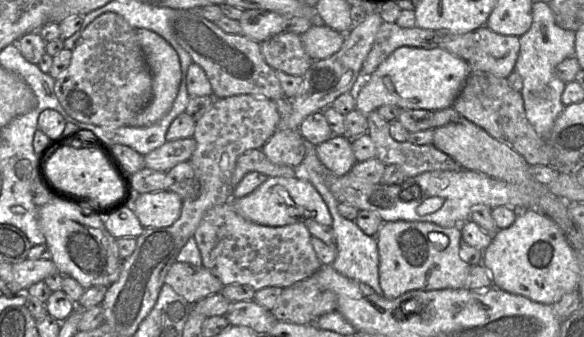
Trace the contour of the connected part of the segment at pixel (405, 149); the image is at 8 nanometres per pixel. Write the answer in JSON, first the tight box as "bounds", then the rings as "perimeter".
{"bounds":[367,110,462,179],"perimeter":[[[377,110],[367,117],[367,134],[376,147],[376,157],[386,166],[397,165],[404,179],[430,171],[459,171],[462,169],[449,155],[431,145],[415,145],[411,142],[398,142],[389,132],[389,122]]]}

